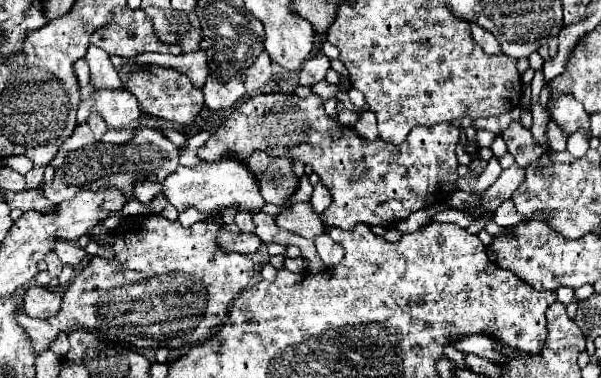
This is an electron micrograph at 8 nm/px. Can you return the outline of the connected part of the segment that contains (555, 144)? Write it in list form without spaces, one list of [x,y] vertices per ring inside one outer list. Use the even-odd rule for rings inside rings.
[[[551,119],[547,125],[547,145],[553,151],[565,151],[565,143],[567,143],[567,133]]]

